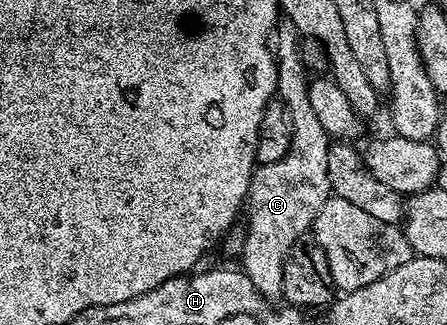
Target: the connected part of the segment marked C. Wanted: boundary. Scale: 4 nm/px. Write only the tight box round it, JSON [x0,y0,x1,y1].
[242,17,332,300]

